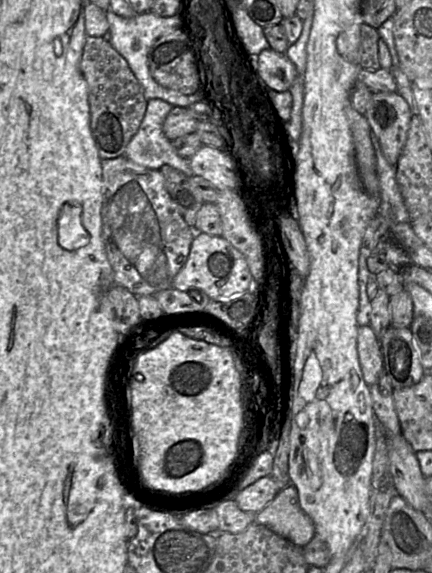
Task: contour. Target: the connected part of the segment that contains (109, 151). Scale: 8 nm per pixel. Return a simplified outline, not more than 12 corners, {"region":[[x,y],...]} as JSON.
{"region":[[86,37],[80,70],[101,159],[124,156],[148,101],[127,61]]}

